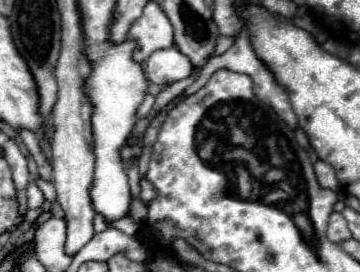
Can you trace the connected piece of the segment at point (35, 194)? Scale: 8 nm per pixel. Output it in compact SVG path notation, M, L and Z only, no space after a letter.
M31 182L29 186L27 186L27 198L29 198L29 208L39 208L43 202L45 202L45 198L43 198L43 192L37 188L37 184L35 182Z

